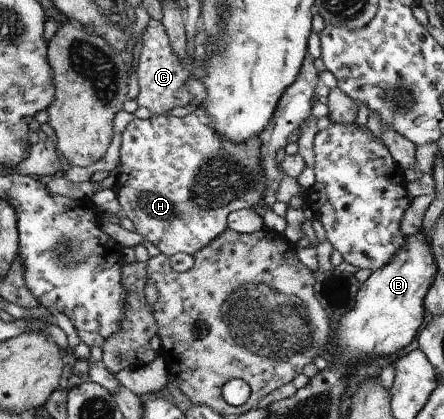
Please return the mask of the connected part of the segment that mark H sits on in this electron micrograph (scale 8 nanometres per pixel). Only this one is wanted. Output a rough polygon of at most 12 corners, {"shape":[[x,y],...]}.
{"shape":[[133,119],[113,189],[165,256],[258,209],[261,148]]}

